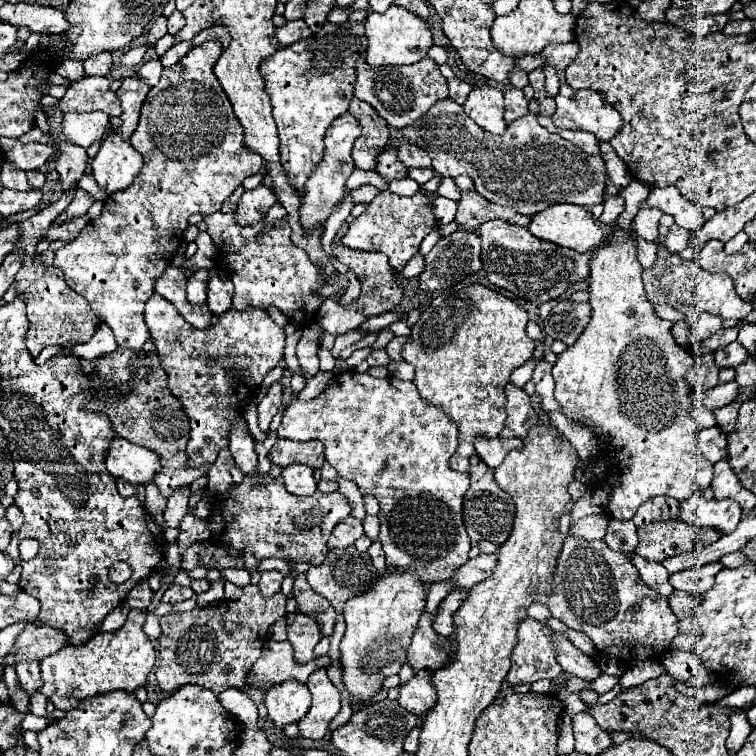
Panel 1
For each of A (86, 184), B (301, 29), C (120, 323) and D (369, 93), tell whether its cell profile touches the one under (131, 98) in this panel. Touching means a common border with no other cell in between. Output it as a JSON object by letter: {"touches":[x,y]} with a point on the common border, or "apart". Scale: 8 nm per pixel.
{"A":"apart","B":"apart","C":{"touches":[139,113]},"D":"apart"}

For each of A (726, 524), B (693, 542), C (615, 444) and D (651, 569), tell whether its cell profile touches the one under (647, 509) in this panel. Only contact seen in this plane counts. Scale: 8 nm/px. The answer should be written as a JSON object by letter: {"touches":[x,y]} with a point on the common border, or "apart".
{"A":{"touches":[679,510]},"B":{"touches":[658,521]},"C":{"touches":[652,497]},"D":"apart"}

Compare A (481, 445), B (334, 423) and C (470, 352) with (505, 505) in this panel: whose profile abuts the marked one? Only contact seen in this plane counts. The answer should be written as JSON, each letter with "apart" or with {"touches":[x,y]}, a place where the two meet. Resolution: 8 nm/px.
{"A":{"touches":[484,461]},"B":{"touches":[462,511]},"C":{"touches":[469,462]}}

